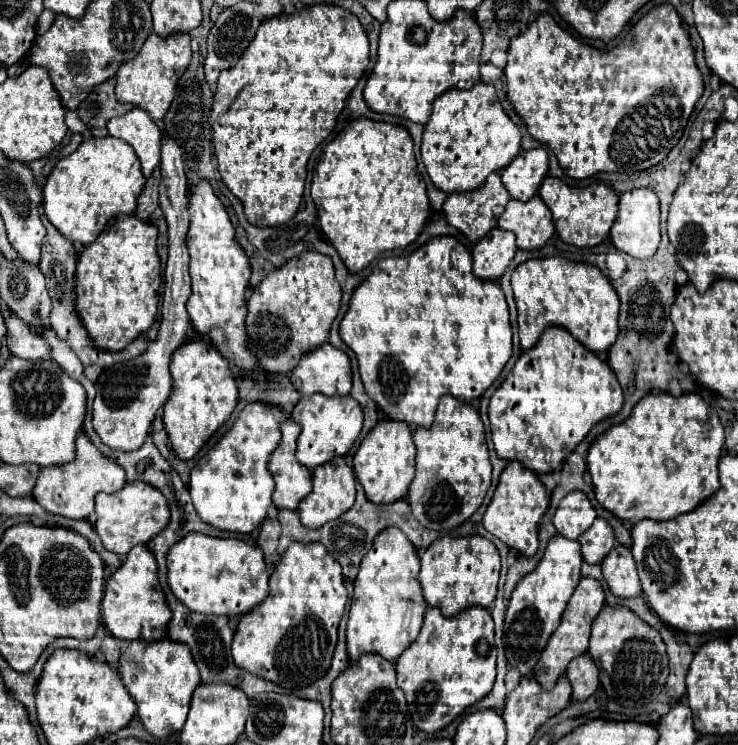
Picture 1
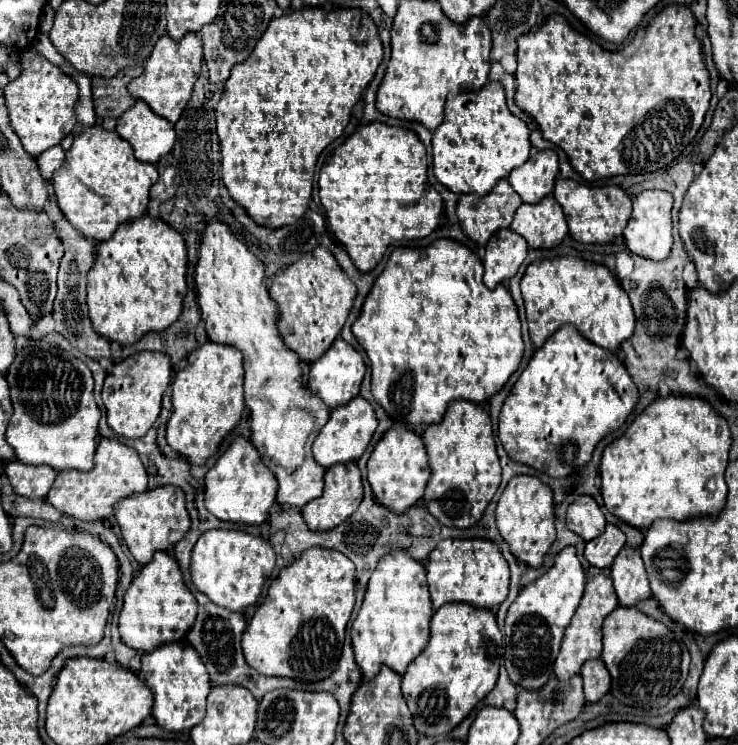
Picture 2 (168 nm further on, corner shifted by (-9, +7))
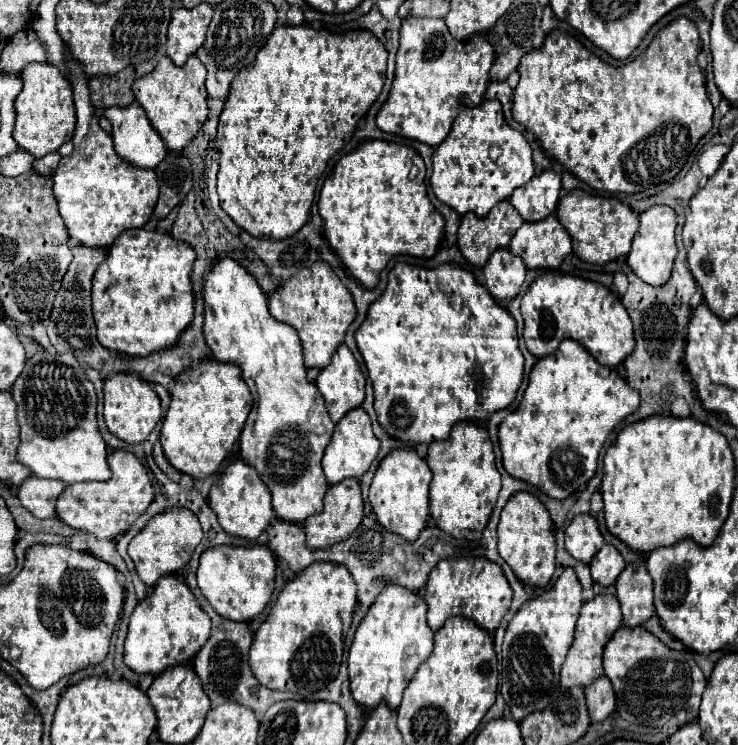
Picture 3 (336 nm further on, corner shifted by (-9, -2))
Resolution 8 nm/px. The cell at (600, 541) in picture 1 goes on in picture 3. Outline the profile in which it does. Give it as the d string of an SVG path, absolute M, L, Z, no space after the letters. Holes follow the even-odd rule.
M604 544L604 548L600 548L600 552L592 558L590 572L592 572L594 582L598 582L600 586L606 588L616 582L616 578L624 570L624 566L626 566L626 562L620 556L620 552L612 544Z

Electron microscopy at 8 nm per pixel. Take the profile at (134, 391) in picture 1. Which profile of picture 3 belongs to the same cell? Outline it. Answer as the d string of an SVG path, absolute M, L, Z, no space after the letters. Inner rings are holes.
M114 374L104 380L104 420L108 430L124 442L144 442L154 426L160 422L160 398L154 392L154 384L136 374Z

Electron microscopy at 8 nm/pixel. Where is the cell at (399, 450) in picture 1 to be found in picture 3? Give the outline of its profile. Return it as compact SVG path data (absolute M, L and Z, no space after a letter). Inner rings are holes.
M398 448L392 450L378 466L374 480L370 484L370 506L374 514L378 516L378 522L402 536L404 540L416 540L420 532L426 528L428 520L428 484L432 480L432 472L428 464L416 454L416 450L410 448Z

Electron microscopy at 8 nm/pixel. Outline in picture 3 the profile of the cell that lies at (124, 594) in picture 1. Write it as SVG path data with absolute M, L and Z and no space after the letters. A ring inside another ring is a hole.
M164 576L152 592L136 606L124 644L124 662L136 674L162 674L172 666L190 664L198 648L210 638L210 616L202 610L194 594L176 576Z

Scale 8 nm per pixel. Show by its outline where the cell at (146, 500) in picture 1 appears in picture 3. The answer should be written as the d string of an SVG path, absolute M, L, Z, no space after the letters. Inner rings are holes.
M170 508L154 516L146 524L146 528L130 542L128 554L136 564L136 572L140 580L146 582L148 586L154 586L162 576L176 574L178 570L182 570L190 562L190 556L200 544L200 540L202 540L202 528L194 512L186 508Z

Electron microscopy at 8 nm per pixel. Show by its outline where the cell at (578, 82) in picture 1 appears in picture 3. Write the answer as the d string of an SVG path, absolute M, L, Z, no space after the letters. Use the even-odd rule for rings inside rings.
M680 16L660 30L642 56L622 68L614 68L572 36L554 30L546 36L544 46L528 52L518 66L520 82L514 90L512 116L536 134L548 156L556 158L588 186L624 194L644 192L670 182L682 170L698 140L712 128L712 104L698 66L698 46L700 36L696 24Z

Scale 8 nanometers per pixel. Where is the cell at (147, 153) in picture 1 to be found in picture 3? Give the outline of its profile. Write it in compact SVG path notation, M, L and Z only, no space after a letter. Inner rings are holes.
M132 102L126 108L108 108L106 118L114 128L114 148L124 160L138 168L154 168L164 160L166 146L150 126L144 108L138 102Z

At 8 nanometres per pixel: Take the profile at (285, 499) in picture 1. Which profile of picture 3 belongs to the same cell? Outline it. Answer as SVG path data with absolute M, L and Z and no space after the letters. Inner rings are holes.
M222 258L208 272L208 278L204 282L204 336L212 358L218 362L236 364L242 370L244 382L250 388L256 388L258 394L240 436L242 460L256 468L262 482L270 490L276 516L280 520L304 524L308 516L322 512L322 500L328 490L328 482L322 472L320 460L334 432L334 422L326 412L322 394L318 392L316 384L312 384L306 376L306 364L298 334L288 324L282 324L270 316L266 306L266 294L258 286L256 278L250 276L232 258Z

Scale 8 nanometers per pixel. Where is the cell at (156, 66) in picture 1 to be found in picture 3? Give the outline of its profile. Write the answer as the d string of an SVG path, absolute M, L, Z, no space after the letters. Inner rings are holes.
M164 56L150 74L134 80L134 96L146 110L152 128L160 134L168 150L182 150L190 140L194 140L194 136L198 136L202 124L208 120L208 94L204 80L206 68L196 56L190 56L182 68L174 66L170 58Z

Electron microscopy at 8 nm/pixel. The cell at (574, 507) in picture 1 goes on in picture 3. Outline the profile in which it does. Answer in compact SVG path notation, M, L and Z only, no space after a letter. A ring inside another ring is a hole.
M590 514L576 516L566 528L566 550L580 562L590 562L602 544L598 522Z

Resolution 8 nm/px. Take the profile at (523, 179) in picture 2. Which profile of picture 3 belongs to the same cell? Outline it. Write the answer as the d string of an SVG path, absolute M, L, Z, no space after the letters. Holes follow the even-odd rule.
M542 170L528 184L516 188L510 196L510 202L526 222L540 222L556 212L562 192L560 182L560 174L552 170Z

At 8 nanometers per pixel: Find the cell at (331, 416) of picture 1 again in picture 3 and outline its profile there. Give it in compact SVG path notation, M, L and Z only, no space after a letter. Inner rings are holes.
M364 408L350 410L336 424L334 436L332 436L332 440L330 440L330 444L328 444L326 452L324 452L324 458L322 458L322 468L324 468L324 474L326 474L328 482L338 484L344 478L362 478L368 472L370 464L374 462L378 450L380 450L380 440L374 436L370 418L364 412Z

